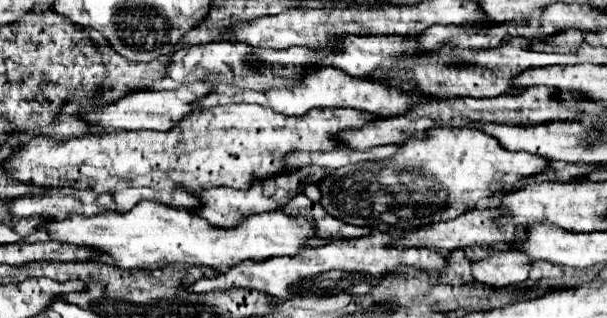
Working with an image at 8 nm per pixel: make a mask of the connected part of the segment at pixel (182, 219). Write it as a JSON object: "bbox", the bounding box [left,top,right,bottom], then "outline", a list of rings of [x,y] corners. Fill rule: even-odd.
{"bbox":[37,201,313,271],"outline":[[[139,201],[131,211],[101,211],[91,217],[67,215],[65,219],[47,219],[37,225],[39,231],[49,233],[53,241],[71,243],[77,247],[91,247],[109,257],[121,269],[159,269],[171,263],[205,265],[215,271],[229,269],[241,261],[269,259],[279,255],[297,255],[305,239],[313,237],[313,223],[303,217],[287,217],[283,211],[269,211],[265,215],[249,215],[241,227],[213,227],[199,215],[165,207],[155,201]]]}

